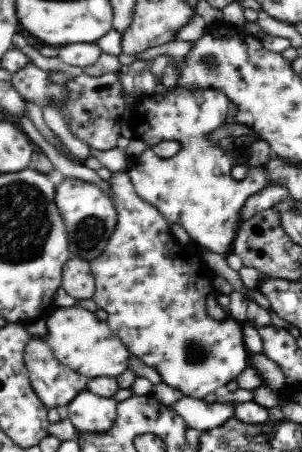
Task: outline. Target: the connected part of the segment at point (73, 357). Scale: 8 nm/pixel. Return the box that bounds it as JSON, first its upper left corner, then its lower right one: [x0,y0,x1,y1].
[46,305,131,379]

